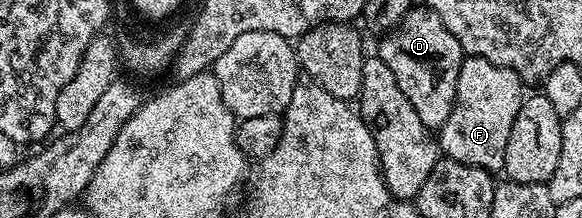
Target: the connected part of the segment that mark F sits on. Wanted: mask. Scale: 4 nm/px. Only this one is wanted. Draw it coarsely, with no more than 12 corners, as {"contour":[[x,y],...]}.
{"contour":[[467,56],[440,153],[502,173],[524,81]]}

